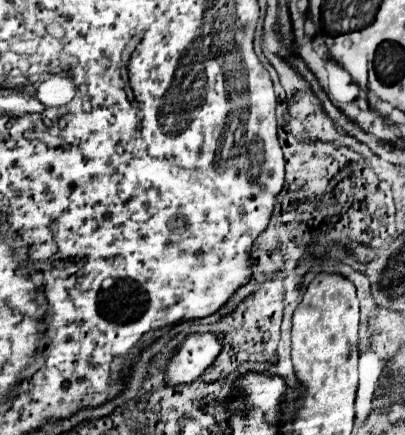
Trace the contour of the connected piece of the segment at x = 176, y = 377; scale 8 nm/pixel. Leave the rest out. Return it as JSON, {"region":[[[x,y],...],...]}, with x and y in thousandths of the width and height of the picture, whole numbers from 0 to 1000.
{"region":[[[523,763],[464,768],[405,846],[405,883],[474,883],[519,846],[548,805],[543,772]]]}

